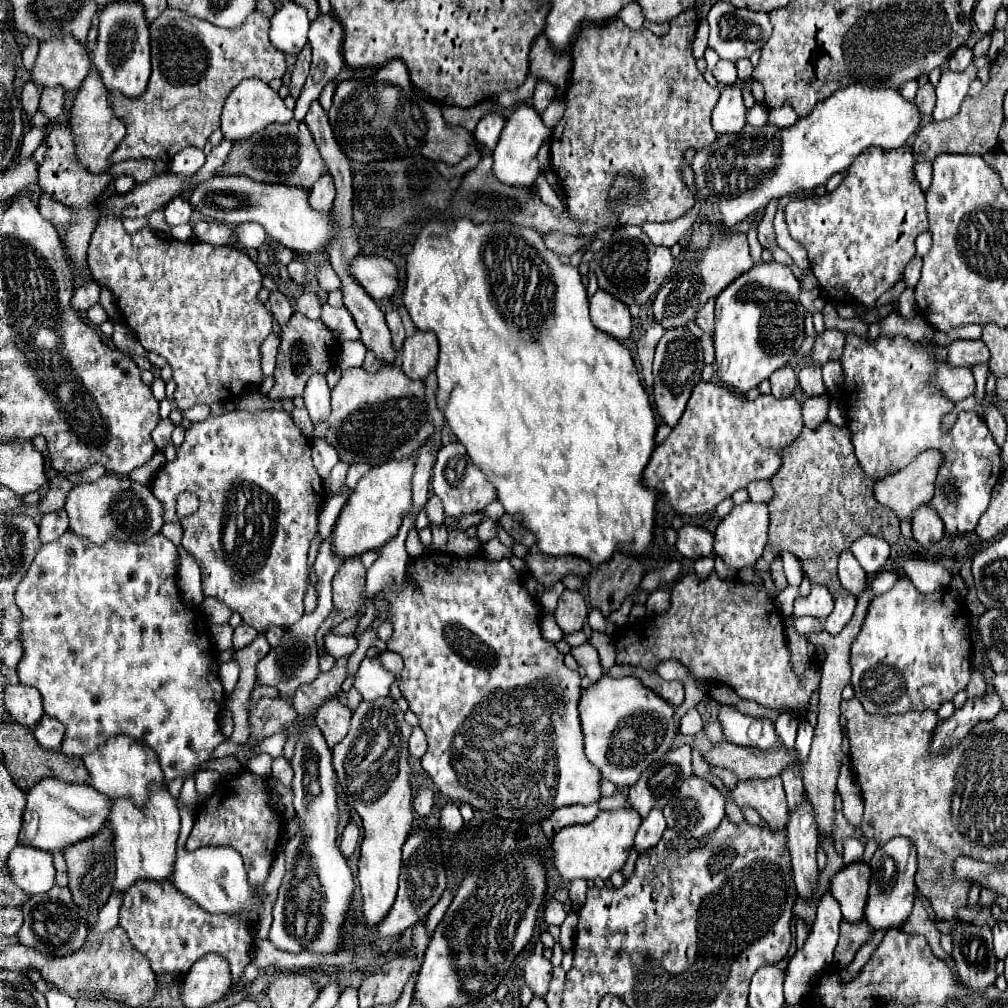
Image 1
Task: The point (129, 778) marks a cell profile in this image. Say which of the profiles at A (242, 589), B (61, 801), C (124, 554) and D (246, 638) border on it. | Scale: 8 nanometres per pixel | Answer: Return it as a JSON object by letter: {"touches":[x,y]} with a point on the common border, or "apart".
{"A":"apart","B":{"touches":[100,792]},"C":{"touches":[140,741]},"D":"apart"}

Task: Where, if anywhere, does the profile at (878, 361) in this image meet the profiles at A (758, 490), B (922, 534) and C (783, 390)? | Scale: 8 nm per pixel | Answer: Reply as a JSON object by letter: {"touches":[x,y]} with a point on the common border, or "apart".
{"A":"apart","B":{"touches":[939,516]},"C":"apart"}

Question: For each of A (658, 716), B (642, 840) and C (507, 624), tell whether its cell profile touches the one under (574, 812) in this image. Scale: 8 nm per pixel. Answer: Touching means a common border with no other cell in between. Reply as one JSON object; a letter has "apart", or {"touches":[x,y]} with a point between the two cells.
{"A":"apart","B":"apart","C":{"touches":[568,805]}}

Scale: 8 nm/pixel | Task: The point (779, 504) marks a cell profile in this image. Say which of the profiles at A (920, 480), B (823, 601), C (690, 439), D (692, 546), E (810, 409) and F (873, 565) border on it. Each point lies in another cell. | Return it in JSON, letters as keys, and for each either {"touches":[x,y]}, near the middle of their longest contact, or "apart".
{"A":{"touches":[884,505]},"B":{"touches":[826,587]},"C":{"touches":[781,454]},"D":"apart","E":{"touches":[816,426]},"F":{"touches":[870,535]}}

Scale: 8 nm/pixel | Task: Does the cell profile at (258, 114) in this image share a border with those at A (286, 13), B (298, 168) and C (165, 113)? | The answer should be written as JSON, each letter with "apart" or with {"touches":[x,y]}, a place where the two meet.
{"A":"apart","B":{"touches":[263,129]},"C":{"touches":[232,90]}}

